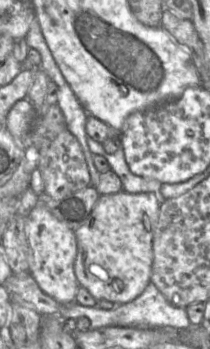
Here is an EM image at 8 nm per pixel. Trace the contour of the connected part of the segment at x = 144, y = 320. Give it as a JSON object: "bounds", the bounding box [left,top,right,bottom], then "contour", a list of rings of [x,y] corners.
{"bounds":[52,283,191,330],"contour":[[[149,283],[145,290],[139,295],[136,299],[131,302],[118,304],[115,308],[111,310],[104,310],[98,307],[86,307],[82,306],[77,302],[72,303],[71,305],[65,306],[59,314],[52,315],[58,316],[62,319],[78,319],[80,317],[86,317],[90,321],[90,327],[88,330],[97,330],[102,327],[135,327],[135,328],[157,328],[157,327],[174,327],[178,329],[186,329],[191,326],[189,321],[186,308],[178,308],[171,305],[163,294],[159,291],[159,289],[153,284]]]}

